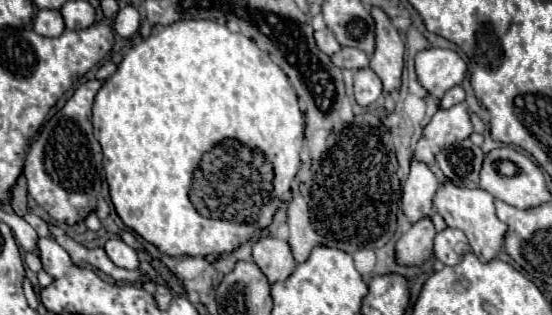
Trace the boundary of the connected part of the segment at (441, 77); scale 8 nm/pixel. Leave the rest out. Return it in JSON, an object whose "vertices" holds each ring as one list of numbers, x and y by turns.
{"vertices":[[424,49,416,55,416,73,424,89,442,99,448,89,462,83,466,63,452,49]]}

